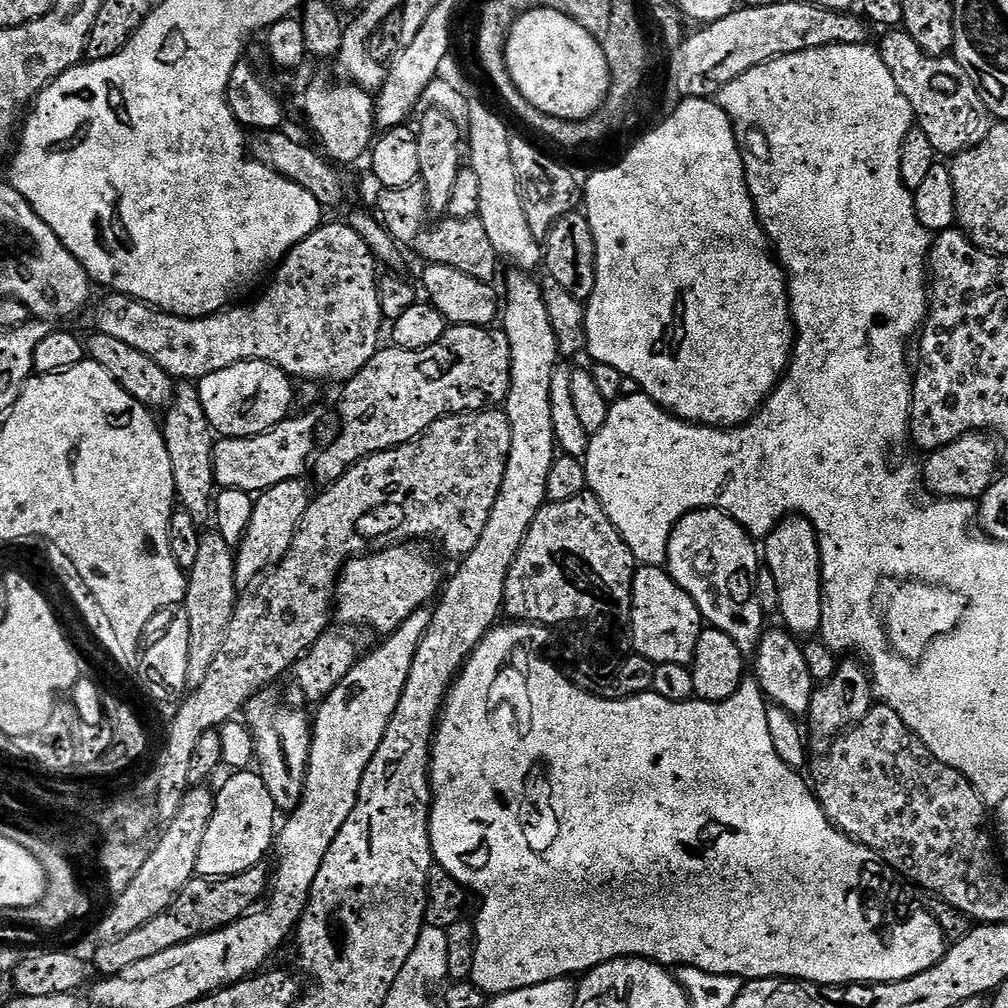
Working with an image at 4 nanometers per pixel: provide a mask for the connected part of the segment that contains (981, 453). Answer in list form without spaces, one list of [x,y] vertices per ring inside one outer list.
[[[980,430],[965,432],[946,446],[931,449],[927,453],[928,461],[922,464],[923,487],[927,491],[929,488],[931,495],[936,498],[979,501],[980,495],[992,485],[998,475],[996,448],[987,438],[989,439]]]

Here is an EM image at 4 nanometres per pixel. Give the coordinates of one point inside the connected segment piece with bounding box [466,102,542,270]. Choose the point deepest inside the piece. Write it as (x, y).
(503, 217)

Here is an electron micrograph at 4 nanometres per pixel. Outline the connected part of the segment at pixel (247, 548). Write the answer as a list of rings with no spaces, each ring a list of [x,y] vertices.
[[[303,479],[278,482],[255,497],[250,514],[250,526],[235,549],[236,583],[240,586],[255,584],[257,579],[280,563],[294,542],[296,527],[302,522],[310,503],[308,488]]]

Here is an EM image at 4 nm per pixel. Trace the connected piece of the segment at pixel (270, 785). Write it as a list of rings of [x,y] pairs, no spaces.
[[[272,690],[259,692],[242,713],[256,747],[255,767],[260,773],[277,811],[290,814],[304,793],[305,770],[308,769],[309,746],[312,744],[311,719],[308,713],[282,704]]]

